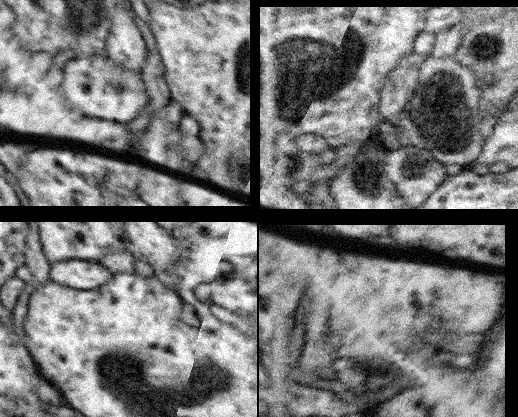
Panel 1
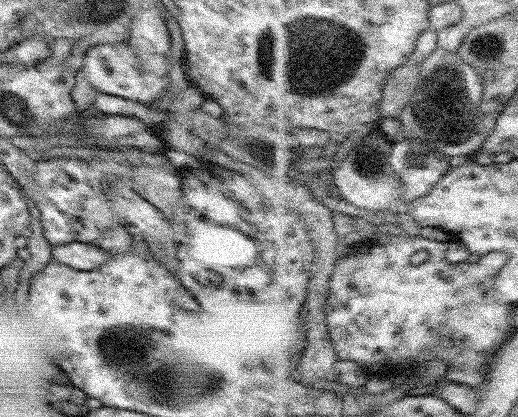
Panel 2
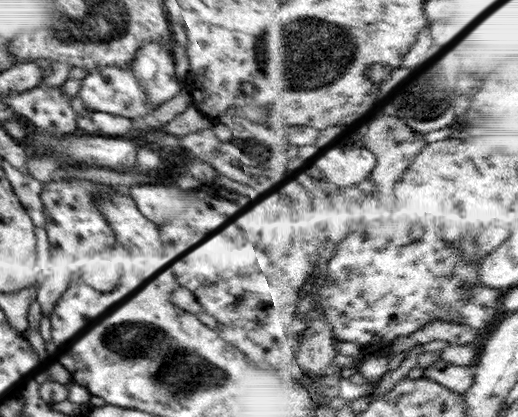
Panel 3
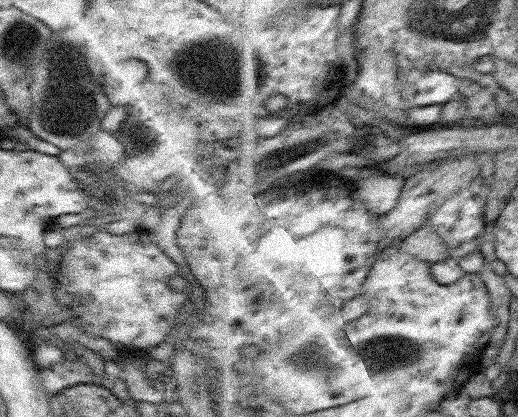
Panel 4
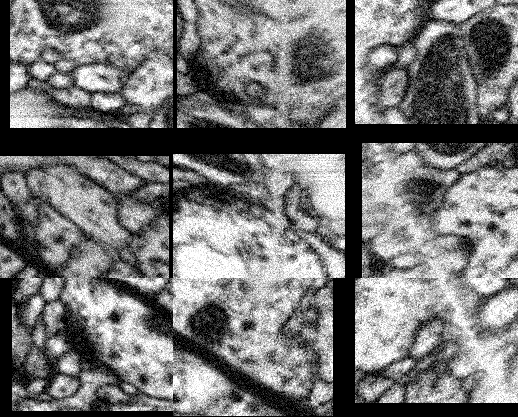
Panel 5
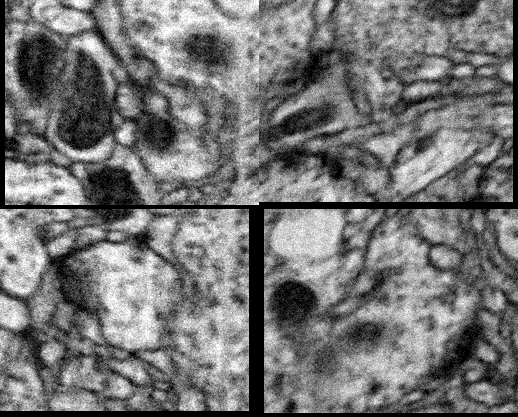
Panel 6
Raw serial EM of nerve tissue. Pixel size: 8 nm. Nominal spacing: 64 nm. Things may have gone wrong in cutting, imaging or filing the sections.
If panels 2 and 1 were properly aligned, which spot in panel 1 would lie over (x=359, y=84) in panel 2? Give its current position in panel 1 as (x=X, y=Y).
(x=357, y=86)

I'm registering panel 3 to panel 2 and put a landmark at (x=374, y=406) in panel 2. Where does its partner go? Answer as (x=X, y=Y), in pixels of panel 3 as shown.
(x=371, y=388)

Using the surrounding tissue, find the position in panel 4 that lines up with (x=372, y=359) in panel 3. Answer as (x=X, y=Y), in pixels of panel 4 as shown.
(x=132, y=363)

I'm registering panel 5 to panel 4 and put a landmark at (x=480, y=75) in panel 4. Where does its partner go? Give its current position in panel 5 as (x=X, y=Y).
(x=54, y=65)

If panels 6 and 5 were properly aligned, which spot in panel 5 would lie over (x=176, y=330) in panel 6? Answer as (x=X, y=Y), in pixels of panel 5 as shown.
(x=308, y=361)

